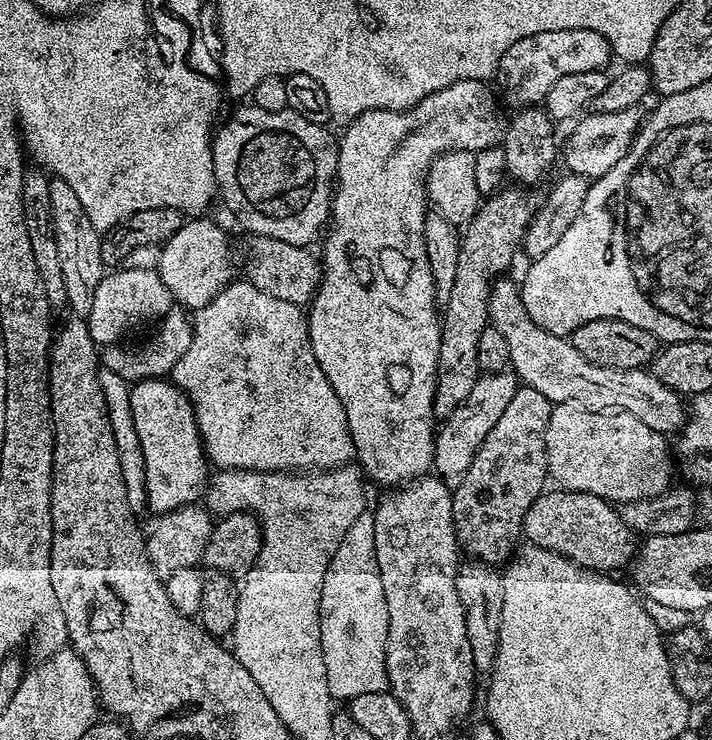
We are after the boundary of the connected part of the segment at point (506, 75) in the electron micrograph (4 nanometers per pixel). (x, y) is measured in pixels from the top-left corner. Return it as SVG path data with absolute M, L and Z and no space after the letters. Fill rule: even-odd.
M542 30L542 34L518 38L518 42L502 54L494 80L498 88L500 83L503 103L517 104L515 107L523 110L539 105L558 78L566 78L566 74L583 74L585 70L599 72L607 69L608 60L612 59L612 47L594 30Z

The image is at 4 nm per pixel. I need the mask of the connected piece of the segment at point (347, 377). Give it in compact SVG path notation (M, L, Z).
M463 80L454 82L442 90L432 92L422 102L401 112L394 110L370 110L364 112L352 123L343 129L344 137L338 140L336 153L336 178L334 181L334 195L330 205L330 223L326 228L324 252L322 251L322 279L312 303L307 309L308 337L314 350L314 356L322 372L332 386L334 392L346 410L346 420L352 439L355 459L369 481L377 480L384 486L403 486L427 473L433 467L436 458L436 438L434 435L434 417L432 403L436 389L436 367L438 366L438 350L440 349L441 313L438 311L436 286L432 283L430 258L426 258L426 238L424 237L424 217L426 215L426 181L428 171L436 157L453 148L465 148L467 152L481 152L487 148L497 147L504 139L506 127L505 117L500 117L501 105L498 103L497 93L492 93L493 85L482 80Z

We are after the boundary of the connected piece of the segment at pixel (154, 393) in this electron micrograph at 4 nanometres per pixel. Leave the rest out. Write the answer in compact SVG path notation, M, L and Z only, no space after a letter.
M153 378L151 380L138 380L131 385L131 414L134 418L135 429L138 430L138 440L142 446L144 469L146 470L146 494L148 495L147 507L153 508L153 513L159 514L162 512L169 512L174 508L180 508L183 504L197 503L201 498L200 495L205 495L206 485L210 480L210 461L204 454L204 444L200 440L200 431L196 425L196 411L192 409L192 402L189 400L188 395L183 390L173 383L168 378Z

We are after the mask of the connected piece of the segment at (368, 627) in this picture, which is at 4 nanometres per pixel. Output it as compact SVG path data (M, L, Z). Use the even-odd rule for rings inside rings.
M372 568L372 588L356 588L356 592L322 592L320 599L320 637L326 662L326 682L337 701L351 702L358 694L374 694L388 688L386 654L388 653L388 611L378 568Z

